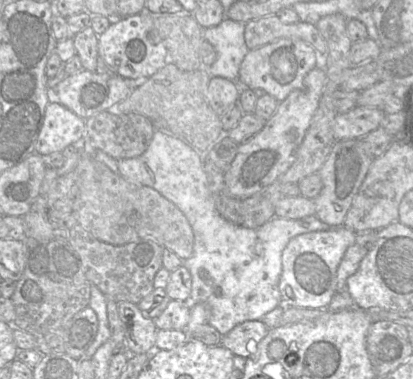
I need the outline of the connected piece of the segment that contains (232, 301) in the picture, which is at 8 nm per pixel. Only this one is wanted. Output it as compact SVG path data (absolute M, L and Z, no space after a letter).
M155 130L147 149L134 158L117 159L118 174L131 183L149 186L174 203L185 215L194 234L192 255L182 261L192 277L189 302L206 303L210 307L208 324L224 336L235 326L251 320L262 320L269 328L280 327L286 307L282 304L279 280L282 272L282 252L295 236L326 231L331 227L322 222L315 214L300 219L273 217L258 228L245 228L224 219L217 211L212 194L208 188L207 176L203 166L203 154L185 141Z

